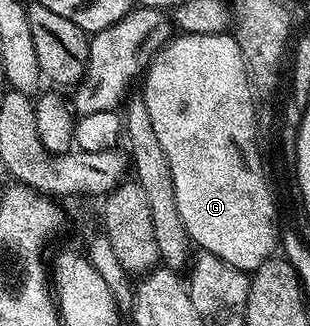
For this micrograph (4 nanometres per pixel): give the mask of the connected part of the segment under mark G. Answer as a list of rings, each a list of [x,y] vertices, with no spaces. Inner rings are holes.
[[[229,32],[213,33],[212,35],[182,33],[175,36],[154,56],[154,60],[151,61],[149,69],[144,74],[145,81],[146,86],[140,90],[140,96],[148,107],[148,116],[152,118],[152,128],[156,131],[156,139],[160,139],[160,147],[164,147],[164,155],[168,155],[168,163],[172,167],[172,183],[176,187],[176,207],[180,211],[180,219],[184,219],[184,227],[188,231],[191,242],[201,252],[216,255],[220,259],[224,259],[224,263],[232,263],[232,267],[237,269],[247,271],[259,269],[265,261],[270,260],[279,244],[280,226],[278,227],[274,222],[274,197],[270,194],[270,185],[266,182],[268,173],[262,164],[259,153],[260,129],[256,124],[256,113],[254,117],[256,97],[250,88],[250,77],[246,73],[244,55],[240,51],[238,41]]]

